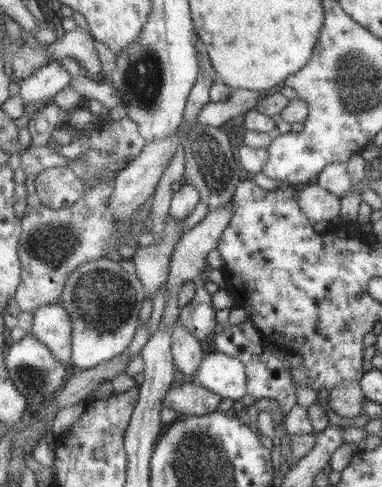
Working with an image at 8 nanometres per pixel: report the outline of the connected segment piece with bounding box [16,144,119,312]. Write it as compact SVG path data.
M32 144L21 156L21 168L27 173L27 208L23 217L24 236L20 243L23 259L23 284L16 301L23 312L36 312L49 304L62 302L68 281L75 270L86 262L105 257L105 250L117 240L119 230L112 220L109 202L115 192L115 179L104 175L95 185L86 187L81 201L60 210L44 204L37 180L42 172L54 167L70 167L74 160L54 151L49 145Z

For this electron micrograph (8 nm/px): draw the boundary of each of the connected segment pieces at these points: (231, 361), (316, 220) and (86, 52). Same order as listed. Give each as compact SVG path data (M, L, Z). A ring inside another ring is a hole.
M218 351L205 353L195 382L222 399L240 401L247 394L244 363Z
M314 181L299 186L296 198L308 220L321 229L341 211L341 197Z
M77 27L76 30L49 46L50 60L54 63L72 57L79 62L90 79L100 78L102 65L100 65L94 41L89 31Z

